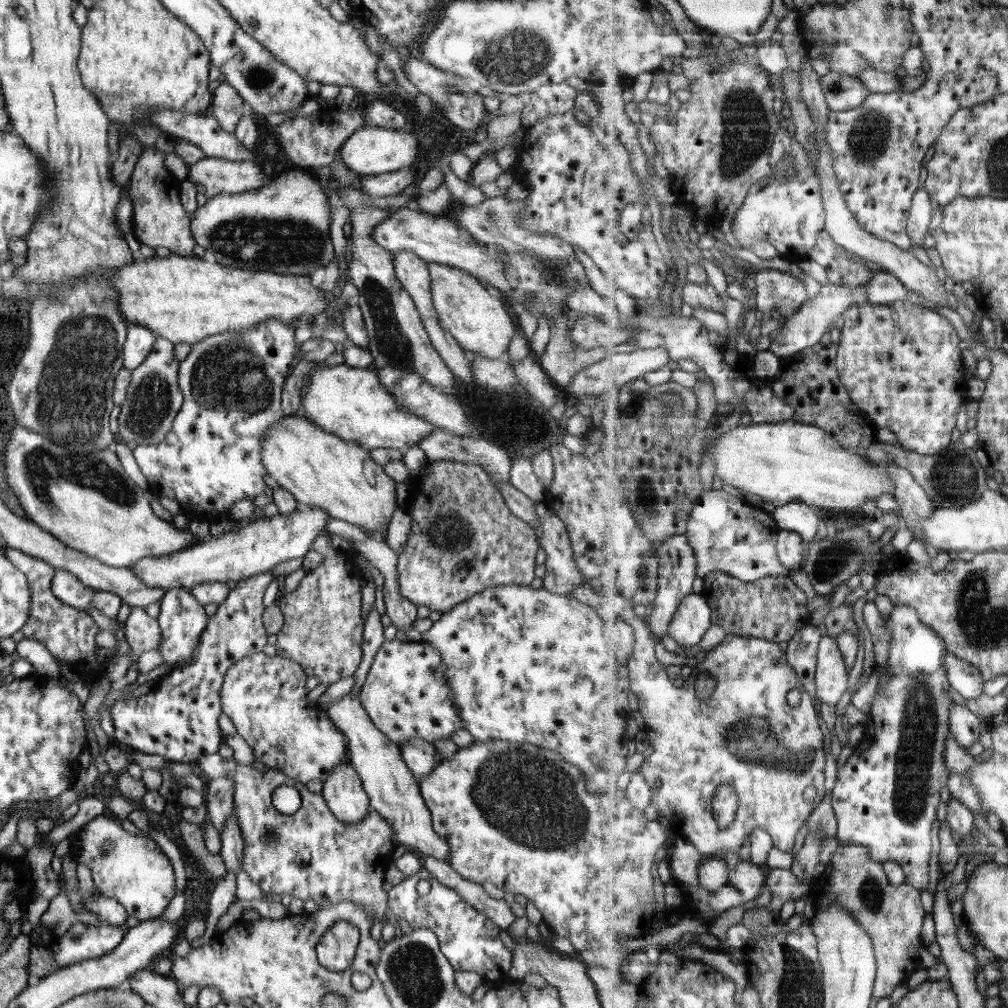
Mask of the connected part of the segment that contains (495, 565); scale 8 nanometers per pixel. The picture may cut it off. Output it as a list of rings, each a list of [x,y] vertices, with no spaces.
[[[454,460],[429,461],[429,463],[431,464],[433,471],[430,472],[430,475],[418,478],[418,476],[413,474],[408,480],[407,483],[409,486],[408,492],[410,492],[410,498],[402,506],[403,510],[407,510],[412,517],[412,527],[408,534],[409,539],[406,540],[402,552],[398,554],[398,563],[396,563],[396,570],[398,570],[398,586],[400,586],[400,594],[404,596],[404,599],[410,600],[410,602],[416,606],[426,605],[431,611],[436,610],[436,612],[445,613],[488,587],[495,587],[500,584],[504,586],[530,586],[534,579],[533,569],[536,568],[534,560],[536,560],[536,554],[538,550],[540,550],[540,544],[538,544],[536,532],[534,532],[524,520],[520,520],[520,518],[508,508],[499,488],[490,481],[490,477],[481,466]]]

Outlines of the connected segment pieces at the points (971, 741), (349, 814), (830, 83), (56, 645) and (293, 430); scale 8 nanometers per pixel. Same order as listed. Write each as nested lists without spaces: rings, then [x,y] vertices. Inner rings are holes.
[[[956,702],[951,709],[951,730],[958,743],[967,749],[980,742],[983,721],[981,716],[971,710],[968,704]]]
[[[348,764],[335,766],[321,790],[334,816],[345,824],[357,824],[370,809],[370,800],[356,770]]]
[[[832,70],[822,76],[822,80],[824,80],[826,96],[833,110],[853,110],[861,107],[872,94],[871,89],[860,76]]]
[[[3,545],[2,549],[6,556],[12,561],[12,564],[24,572],[28,581],[28,589],[30,589],[30,616],[28,622],[20,628],[24,634],[24,638],[36,640],[48,649],[48,652],[54,658],[68,661],[74,670],[77,670],[82,677],[85,678],[86,672],[88,676],[91,670],[105,670],[108,659],[103,662],[99,661],[96,656],[95,638],[100,628],[94,622],[94,619],[84,609],[77,609],[68,604],[62,604],[54,594],[52,594],[52,579],[54,578],[55,568],[38,557],[28,556],[16,548]],[[82,660],[89,663],[91,670],[79,670],[79,664]]]
[[[296,414],[285,415],[284,419],[276,421],[264,431],[260,460],[268,475],[275,479],[281,488],[292,493],[297,502],[326,509],[328,515],[337,522],[352,523],[360,527],[364,534],[370,533],[375,538],[379,538],[380,528],[388,528],[394,510],[402,506],[398,503],[397,484],[384,471],[384,467],[372,458],[370,449],[362,448],[354,441],[346,441],[334,433],[326,432],[314,421],[298,417]]]

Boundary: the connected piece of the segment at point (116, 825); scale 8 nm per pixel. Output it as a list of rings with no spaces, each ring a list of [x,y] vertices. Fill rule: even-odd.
[[[111,814],[99,816],[94,820],[90,820],[82,826],[83,832],[78,836],[72,836],[72,841],[64,844],[65,851],[69,853],[76,864],[84,864],[88,866],[92,872],[92,879],[95,890],[104,896],[114,897],[120,901],[120,904],[126,908],[128,916],[137,918],[139,921],[147,921],[160,917],[166,906],[170,904],[170,900],[176,894],[176,876],[174,875],[174,867],[172,862],[164,854],[164,851],[158,846],[157,842],[151,838],[142,838],[140,836],[132,836]],[[106,841],[112,841],[112,850],[104,852],[102,845]]]

